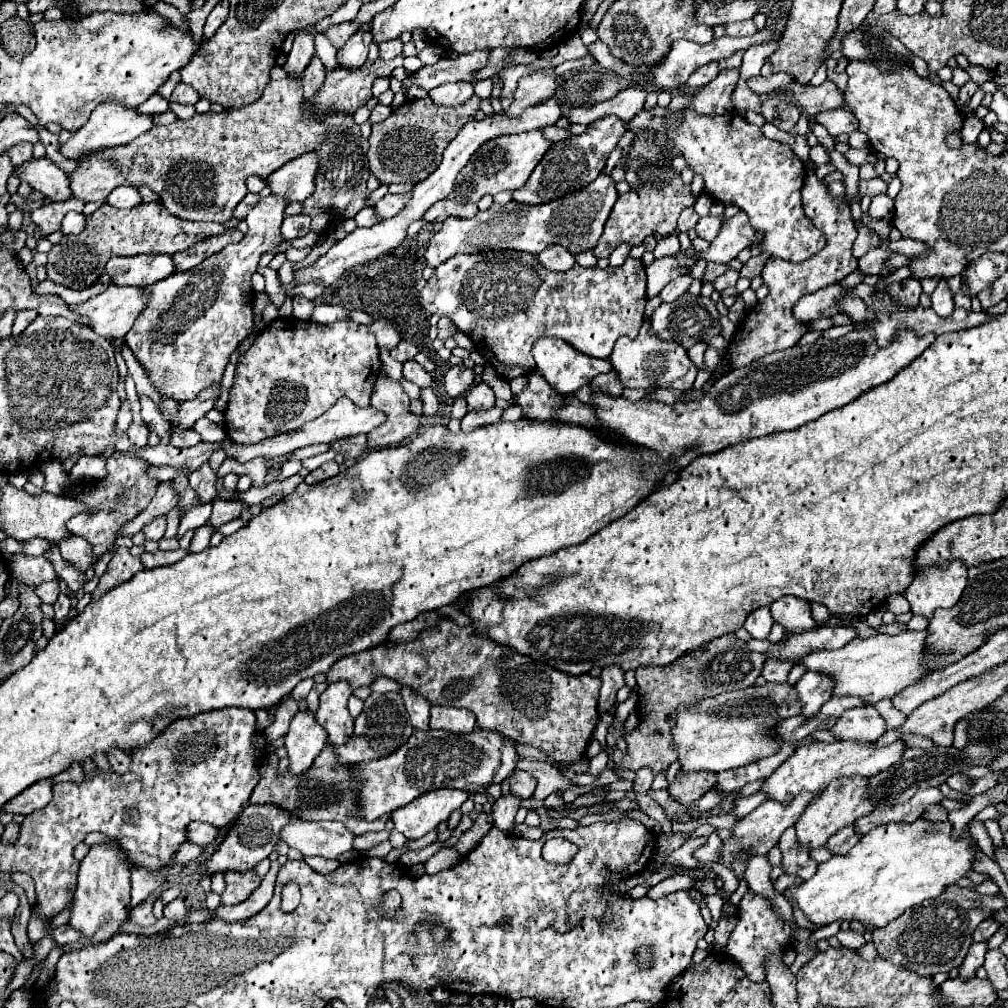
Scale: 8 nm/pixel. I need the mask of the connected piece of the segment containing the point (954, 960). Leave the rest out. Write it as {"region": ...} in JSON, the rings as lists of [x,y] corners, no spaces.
{"region":[[[949,885],[945,893],[935,897],[935,901],[923,901],[923,905],[915,905],[915,909],[907,909],[901,917],[891,921],[881,929],[873,931],[873,943],[879,951],[879,957],[911,969],[923,977],[933,977],[943,971],[949,973],[953,967],[959,967],[971,947],[971,935],[975,927],[991,917],[995,909],[1007,907],[1001,895],[983,897],[971,889],[963,889],[957,885]]]}

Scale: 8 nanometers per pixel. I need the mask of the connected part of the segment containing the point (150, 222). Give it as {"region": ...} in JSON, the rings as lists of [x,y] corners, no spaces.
{"region":[[[139,203],[135,205],[135,209],[127,211],[101,205],[93,215],[87,217],[87,227],[83,233],[65,235],[61,243],[53,245],[47,261],[47,277],[69,289],[87,289],[99,279],[111,255],[141,255],[141,253],[171,255],[195,245],[195,241],[219,235],[223,231],[227,229],[217,223],[183,221],[167,213],[167,209],[163,209],[163,203]]]}

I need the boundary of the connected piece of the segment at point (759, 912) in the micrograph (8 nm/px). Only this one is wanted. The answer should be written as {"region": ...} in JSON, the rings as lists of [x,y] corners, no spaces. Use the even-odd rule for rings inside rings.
{"region":[[[751,890],[742,897],[738,909],[739,921],[729,937],[726,953],[745,969],[751,981],[763,981],[765,979],[763,961],[773,953],[783,953],[791,945],[791,929],[781,919],[777,919],[769,899]]]}

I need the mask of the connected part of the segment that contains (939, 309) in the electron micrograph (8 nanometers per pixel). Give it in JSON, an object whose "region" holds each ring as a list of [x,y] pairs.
{"region":[[[945,279],[939,281],[937,289],[935,289],[933,295],[931,295],[931,301],[933,301],[931,309],[933,309],[939,317],[949,317],[949,315],[953,313],[953,309],[955,309],[955,305],[953,305],[953,293],[951,293],[951,289],[949,289],[949,285],[947,285]]]}

